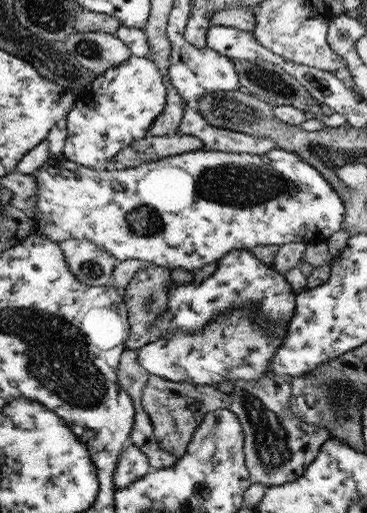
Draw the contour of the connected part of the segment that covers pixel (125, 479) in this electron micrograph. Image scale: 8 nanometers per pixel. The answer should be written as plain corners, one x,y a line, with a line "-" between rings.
126,442
122,453
122,460
118,466
115,482
118,489
131,485
134,481
142,479
152,471
148,458
136,445

